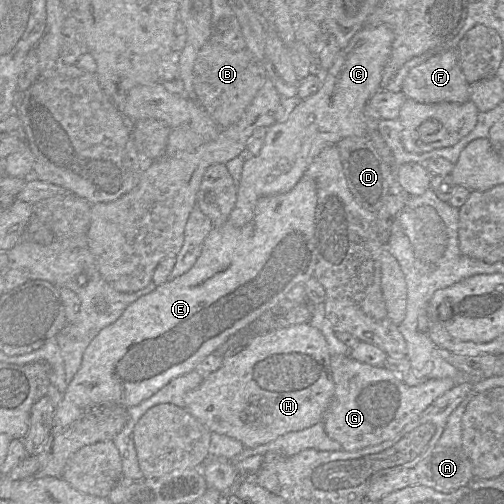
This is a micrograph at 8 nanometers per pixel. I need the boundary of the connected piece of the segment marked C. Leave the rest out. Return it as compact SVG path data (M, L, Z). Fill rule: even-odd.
M386 24L362 27L350 39L348 45L340 50L333 65L326 72L321 88L315 94L303 101L281 99L275 113L277 122L267 128L263 148L257 156L247 158L244 163L241 178L237 183L237 200L228 217L229 223L236 227L246 225L253 219L260 198L290 191L305 175L315 157L326 147L335 145L346 137L368 135L364 107L380 89L382 73L390 56L392 41L393 31Z

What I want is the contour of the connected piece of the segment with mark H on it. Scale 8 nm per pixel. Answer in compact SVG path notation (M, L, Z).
M297 324L278 330L273 330L268 333L253 335L251 338L247 338L247 340L247 344L241 345L233 351L228 351L223 357L222 366L215 372L205 377L197 388L189 391L185 395L184 408L192 416L204 424L212 433L218 433L234 438L240 441L244 448L255 448L259 445L267 444L281 435L289 432L303 430L322 421L325 412L333 398L335 385L330 367L330 359L332 354L321 331L309 324Z

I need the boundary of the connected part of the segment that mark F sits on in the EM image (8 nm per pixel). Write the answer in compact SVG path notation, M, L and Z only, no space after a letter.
M457 49L444 50L411 68L402 83L401 92L407 99L425 104L464 103L469 100L469 84L461 70Z

